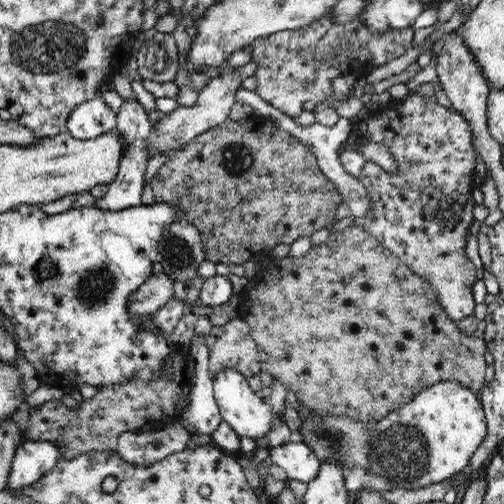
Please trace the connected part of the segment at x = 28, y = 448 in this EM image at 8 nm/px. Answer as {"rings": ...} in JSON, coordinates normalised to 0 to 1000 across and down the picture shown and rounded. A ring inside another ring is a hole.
{"rings":[[[48,873],[26,905],[10,974],[36,984],[40,972],[97,940],[115,915],[117,893],[105,881]]]}

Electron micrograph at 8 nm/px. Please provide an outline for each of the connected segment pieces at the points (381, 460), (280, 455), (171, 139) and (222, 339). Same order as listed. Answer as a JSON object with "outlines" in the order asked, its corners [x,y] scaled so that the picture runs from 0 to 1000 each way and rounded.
{"outlines":[[[[867,758],[827,778],[813,798],[774,815],[738,845],[734,919],[746,944],[762,944],[794,970],[825,970],[869,960],[913,938],[933,917],[966,861],[966,835],[948,780],[907,758]]],[[[589,869],[540,889],[534,905],[544,921],[563,929],[571,950],[611,960],[635,938],[637,913],[609,881]]],[[[444,131],[442,137],[421,153],[397,179],[393,198],[379,212],[357,212],[337,226],[321,230],[321,242],[313,242],[310,254],[300,254],[294,270],[294,313],[296,298],[310,302],[349,302],[363,286],[377,282],[383,274],[397,270],[409,258],[440,246],[452,236],[452,226],[468,202],[468,183],[482,175],[484,151],[476,133]]],[[[464,631],[440,647],[423,645],[407,667],[413,687],[417,748],[444,734],[472,736],[480,746],[514,742],[514,698],[492,641]]]]}

